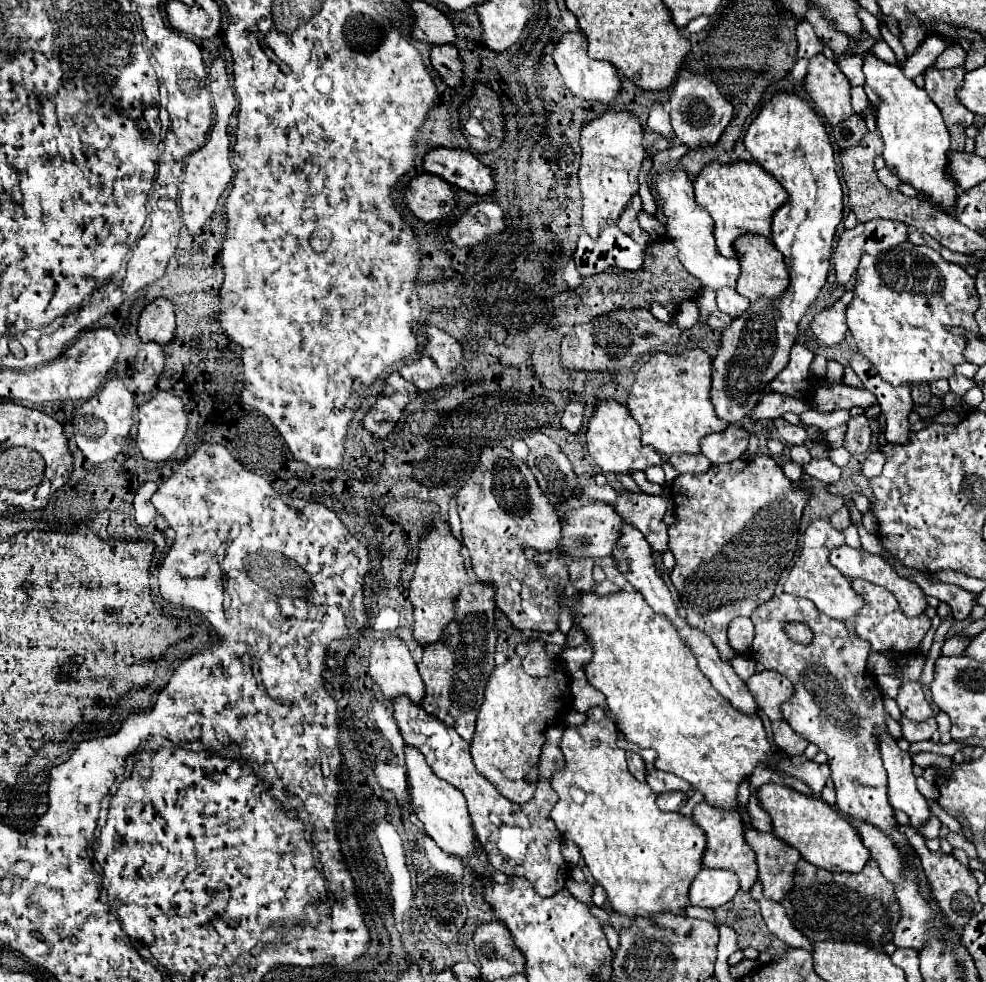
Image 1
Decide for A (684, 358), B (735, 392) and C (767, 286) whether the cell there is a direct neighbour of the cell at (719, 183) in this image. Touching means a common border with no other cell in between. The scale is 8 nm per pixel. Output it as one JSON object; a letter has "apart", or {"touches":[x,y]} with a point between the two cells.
{"A":"apart","B":{"touches":[780,185]},"C":{"touches":[751,234]}}

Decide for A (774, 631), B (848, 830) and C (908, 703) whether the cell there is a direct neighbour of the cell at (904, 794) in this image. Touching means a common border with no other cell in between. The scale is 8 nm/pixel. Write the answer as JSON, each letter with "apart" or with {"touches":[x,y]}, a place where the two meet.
{"A":{"touches":[884,766]},"B":"apart","C":"apart"}

